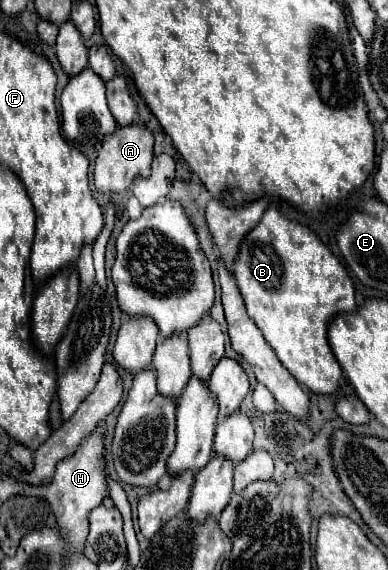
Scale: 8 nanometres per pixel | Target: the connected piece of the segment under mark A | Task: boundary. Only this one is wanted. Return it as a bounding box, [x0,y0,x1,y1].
[94,123,154,193]

